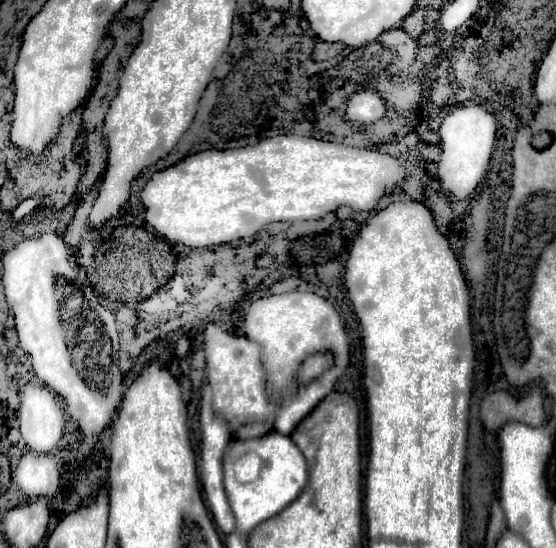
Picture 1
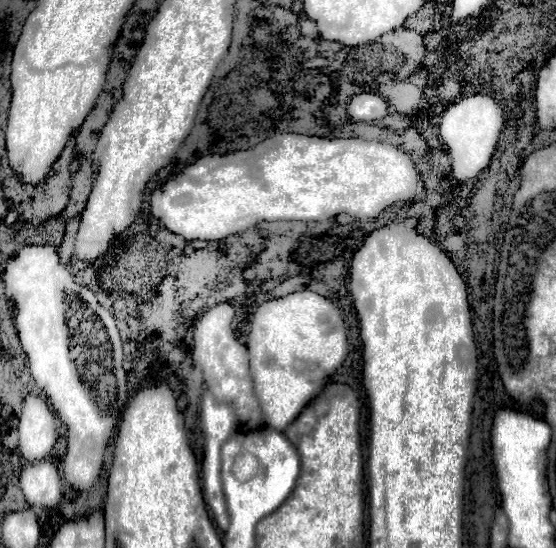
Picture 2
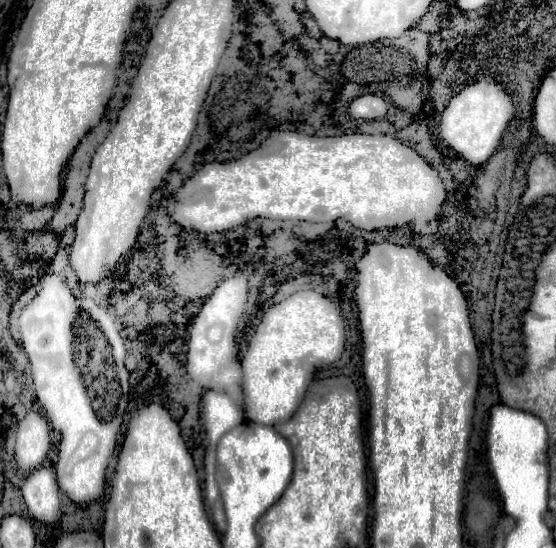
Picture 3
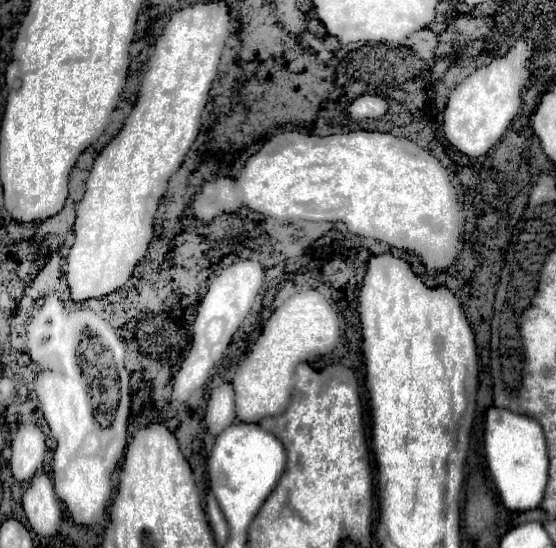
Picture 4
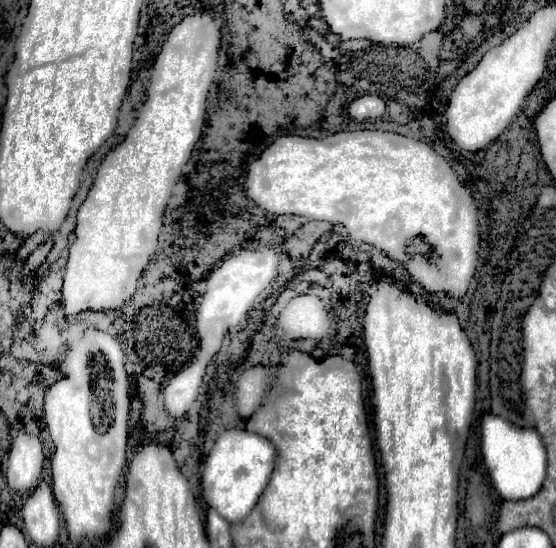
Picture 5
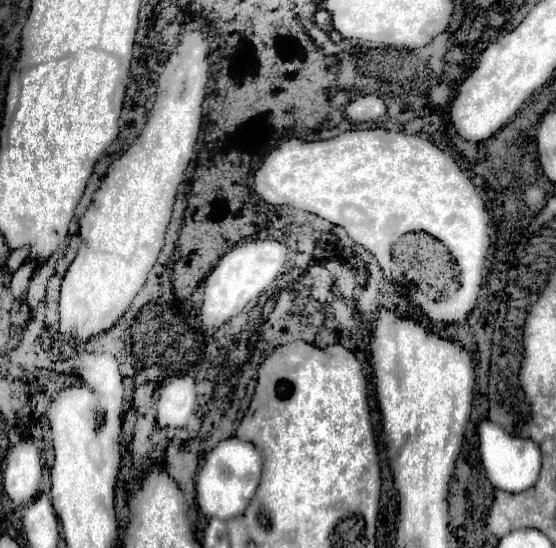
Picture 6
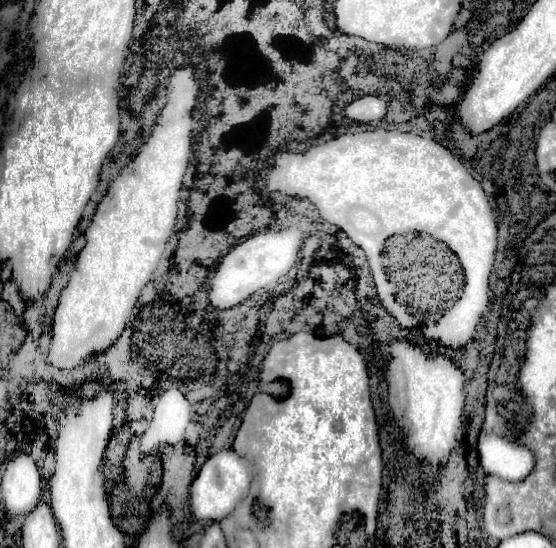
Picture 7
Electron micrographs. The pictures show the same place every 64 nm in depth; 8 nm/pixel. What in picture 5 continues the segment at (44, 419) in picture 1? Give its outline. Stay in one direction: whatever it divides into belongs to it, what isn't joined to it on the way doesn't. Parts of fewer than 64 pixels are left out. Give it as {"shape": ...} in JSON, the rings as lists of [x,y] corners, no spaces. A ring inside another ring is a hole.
{"shape":[[[20,430],[10,446],[10,458],[6,468],[8,486],[22,496],[28,496],[28,490],[38,484],[38,472],[42,478],[42,462],[44,450],[40,438],[28,430]]]}

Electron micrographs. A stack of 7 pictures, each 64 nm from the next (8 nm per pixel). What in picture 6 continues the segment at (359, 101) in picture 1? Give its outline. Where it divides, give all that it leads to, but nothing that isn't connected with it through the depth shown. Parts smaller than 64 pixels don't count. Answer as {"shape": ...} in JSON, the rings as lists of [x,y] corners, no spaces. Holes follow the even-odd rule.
{"shape":[[[362,96],[354,102],[350,102],[344,108],[344,116],[352,122],[368,122],[368,120],[380,120],[386,116],[386,104],[378,96]]]}

